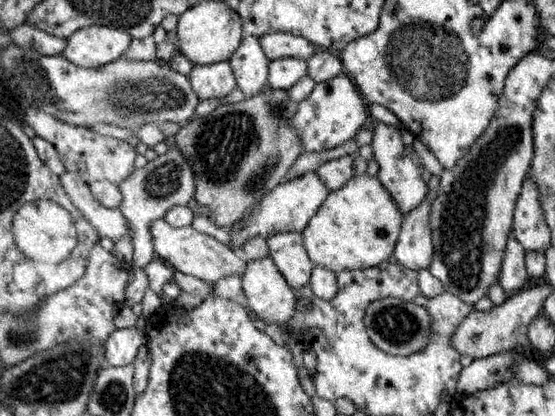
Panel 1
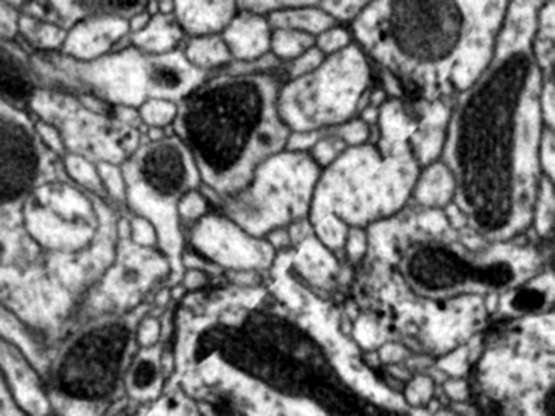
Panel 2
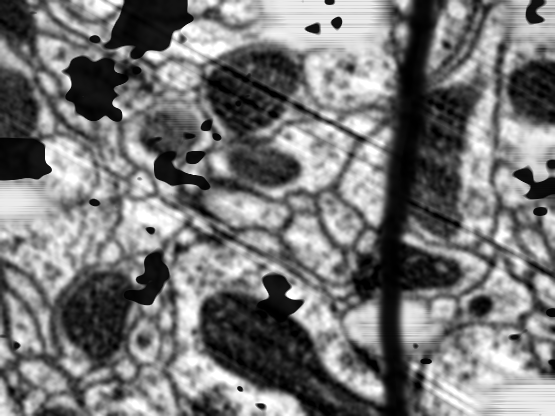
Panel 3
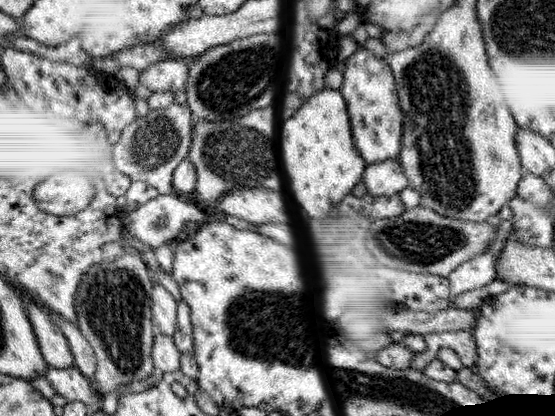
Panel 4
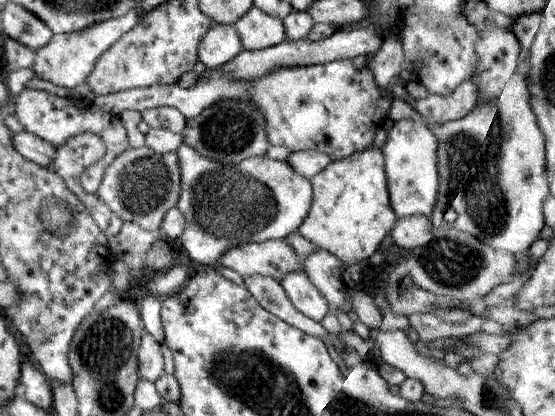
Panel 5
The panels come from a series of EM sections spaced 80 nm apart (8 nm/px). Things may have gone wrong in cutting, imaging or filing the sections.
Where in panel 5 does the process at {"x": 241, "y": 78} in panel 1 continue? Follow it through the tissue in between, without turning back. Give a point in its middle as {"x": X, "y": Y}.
{"x": 257, "y": 30}

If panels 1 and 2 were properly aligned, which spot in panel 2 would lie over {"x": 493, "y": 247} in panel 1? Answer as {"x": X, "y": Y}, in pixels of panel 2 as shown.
{"x": 522, "y": 170}

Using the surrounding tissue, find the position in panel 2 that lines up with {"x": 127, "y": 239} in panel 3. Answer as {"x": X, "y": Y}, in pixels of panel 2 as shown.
{"x": 129, "y": 285}

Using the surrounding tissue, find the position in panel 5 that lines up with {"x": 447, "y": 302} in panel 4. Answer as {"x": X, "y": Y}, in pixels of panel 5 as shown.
{"x": 475, "y": 326}

